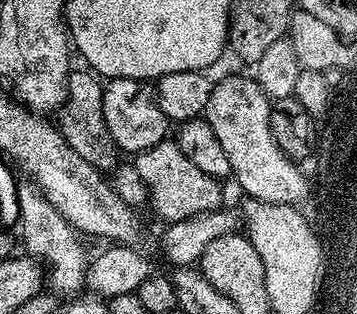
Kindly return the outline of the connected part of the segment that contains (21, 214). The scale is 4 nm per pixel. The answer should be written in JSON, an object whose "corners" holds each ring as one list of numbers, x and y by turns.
{"corners":[[25,179,22,182,17,189,17,233,25,244,24,252,47,267,47,285,54,294,73,293,77,288,81,289,85,284,87,268,82,238,73,225,67,223,55,207,51,207,49,200,41,196,41,190,32,181]]}

